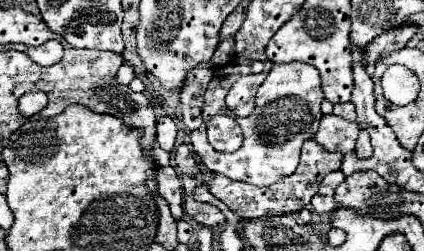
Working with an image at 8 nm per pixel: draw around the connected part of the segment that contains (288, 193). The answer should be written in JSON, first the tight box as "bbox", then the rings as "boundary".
{"bbox":[208,139,342,219],"boundary":[[[308,139],[302,145],[300,169],[290,177],[284,177],[278,183],[260,189],[256,185],[248,185],[248,183],[242,183],[242,181],[230,181],[224,175],[214,175],[210,179],[210,183],[208,183],[208,189],[216,199],[226,203],[228,209],[232,213],[236,213],[240,219],[260,219],[260,217],[274,217],[274,215],[290,215],[290,213],[296,213],[296,211],[304,209],[306,205],[310,205],[310,199],[318,193],[318,187],[320,187],[322,179],[328,173],[338,171],[340,165],[342,165],[342,155],[340,153],[326,153],[324,147],[320,147],[314,139]]]}

